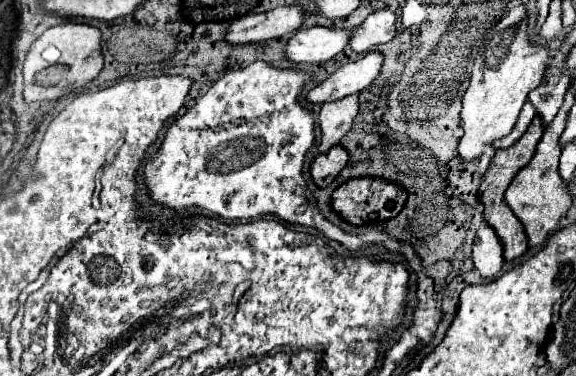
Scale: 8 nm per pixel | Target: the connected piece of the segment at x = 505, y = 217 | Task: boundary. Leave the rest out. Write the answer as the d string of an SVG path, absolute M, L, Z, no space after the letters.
M536 115L534 121L530 123L528 131L526 131L512 147L508 147L508 149L496 149L496 153L494 153L494 157L492 157L492 161L490 161L490 167L486 169L486 173L484 173L484 177L482 177L482 183L480 183L480 189L478 189L478 199L480 199L480 203L484 205L486 223L492 225L492 227L496 229L498 237L502 239L502 245L504 245L504 259L506 259L506 261L512 261L512 259L516 259L516 257L520 257L520 255L524 255L524 253L528 251L528 237L526 237L524 227L522 227L522 223L518 221L518 217L516 217L516 215L512 213L512 209L506 205L504 193L506 193L506 187L510 185L510 181L514 179L514 175L532 159L534 149L536 149L536 145L538 145L538 141L540 141L540 137L542 137L542 133L544 133L544 125L542 125L542 121L540 121L540 115Z

